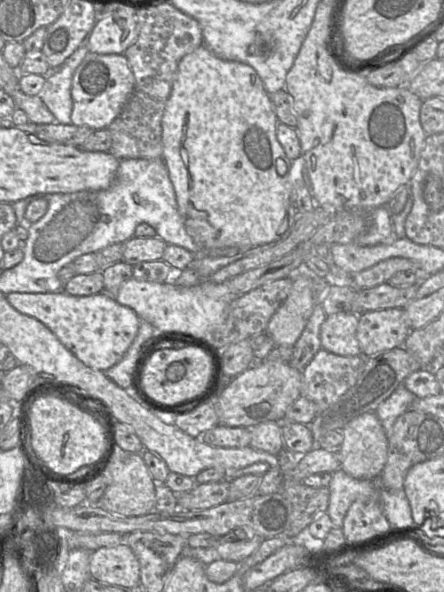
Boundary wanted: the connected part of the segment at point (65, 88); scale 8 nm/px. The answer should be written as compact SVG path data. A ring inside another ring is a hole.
M89 36L79 48L58 68L46 76L46 83L40 97L60 124L70 125L73 110L71 95L73 75L89 53Z

